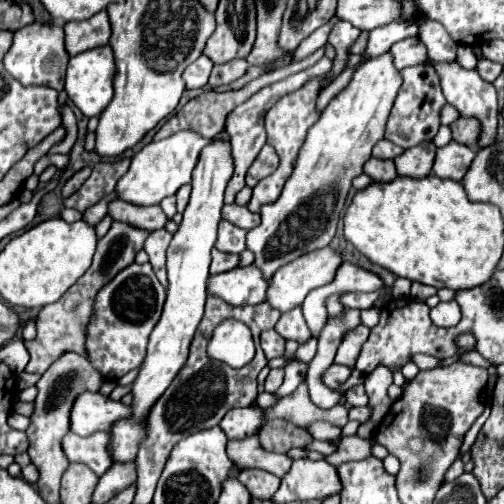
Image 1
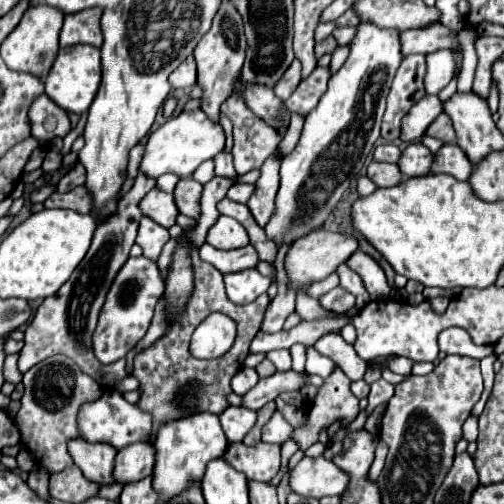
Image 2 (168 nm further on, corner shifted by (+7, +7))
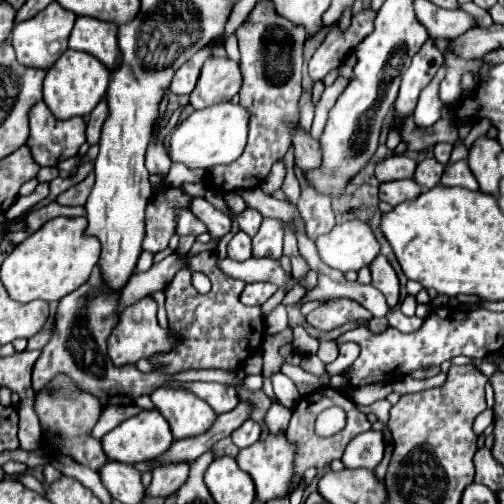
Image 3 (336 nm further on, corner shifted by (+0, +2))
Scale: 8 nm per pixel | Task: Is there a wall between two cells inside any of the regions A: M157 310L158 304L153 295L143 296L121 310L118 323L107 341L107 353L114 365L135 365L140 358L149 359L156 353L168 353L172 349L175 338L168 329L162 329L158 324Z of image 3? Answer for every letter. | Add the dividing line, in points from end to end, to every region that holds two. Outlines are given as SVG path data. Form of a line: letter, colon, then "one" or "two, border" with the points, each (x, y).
A: one

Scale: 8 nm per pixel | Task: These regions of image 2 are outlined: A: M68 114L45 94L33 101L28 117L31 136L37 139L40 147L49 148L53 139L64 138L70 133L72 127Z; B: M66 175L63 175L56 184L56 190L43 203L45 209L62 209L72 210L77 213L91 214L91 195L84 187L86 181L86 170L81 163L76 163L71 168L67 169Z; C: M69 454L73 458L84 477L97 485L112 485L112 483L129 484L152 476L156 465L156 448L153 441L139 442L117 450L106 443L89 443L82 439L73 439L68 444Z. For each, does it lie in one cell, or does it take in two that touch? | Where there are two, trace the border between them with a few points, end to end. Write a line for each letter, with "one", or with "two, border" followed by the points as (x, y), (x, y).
A: one
B: two, border (83, 185), (75, 186), (66, 192), (55, 190)
C: two, border (118, 450), (113, 461), (114, 481)

